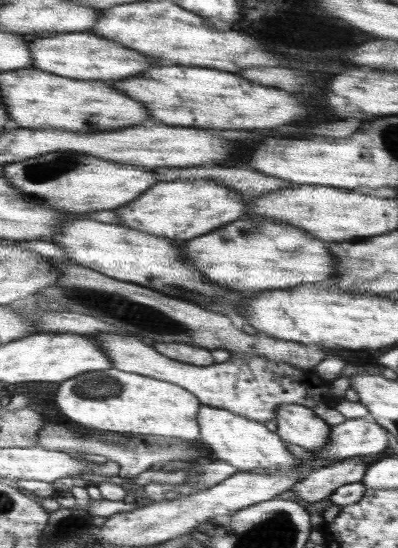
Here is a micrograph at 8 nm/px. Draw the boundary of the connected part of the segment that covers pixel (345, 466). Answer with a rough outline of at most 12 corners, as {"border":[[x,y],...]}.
{"border":[[349,457],[316,467],[291,487],[303,504],[361,481],[369,462]]}

